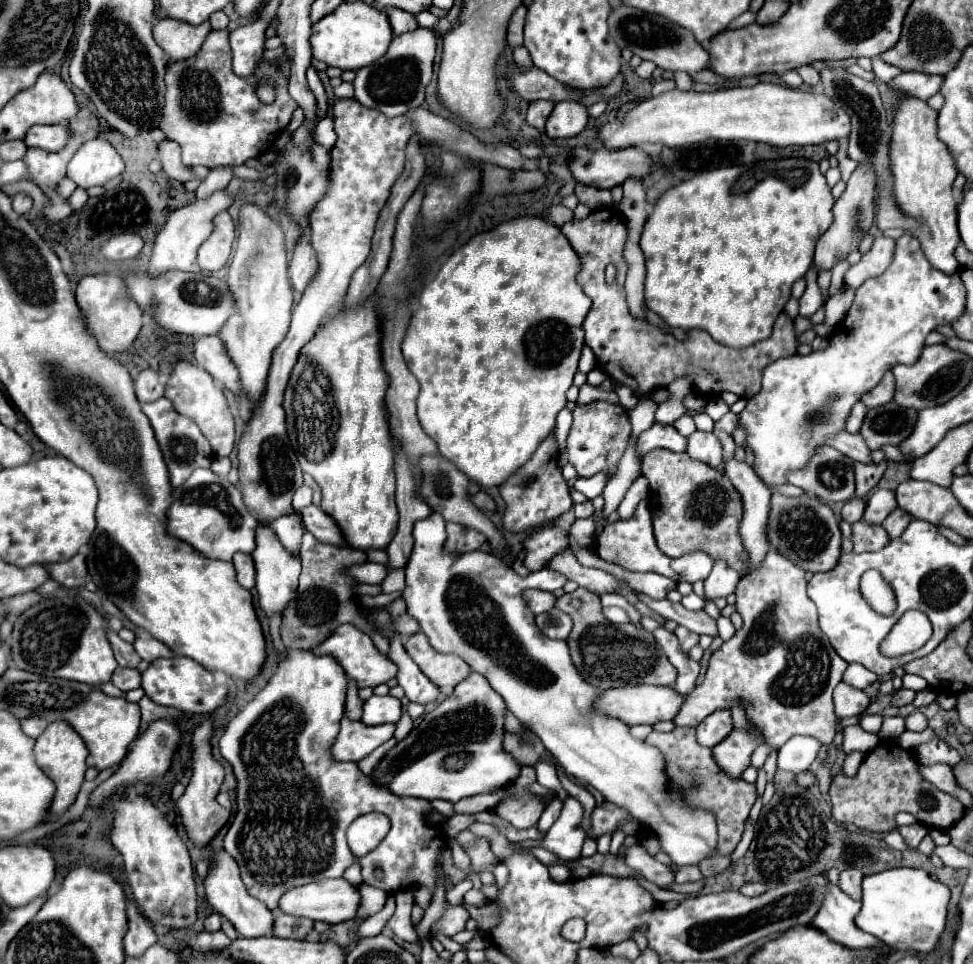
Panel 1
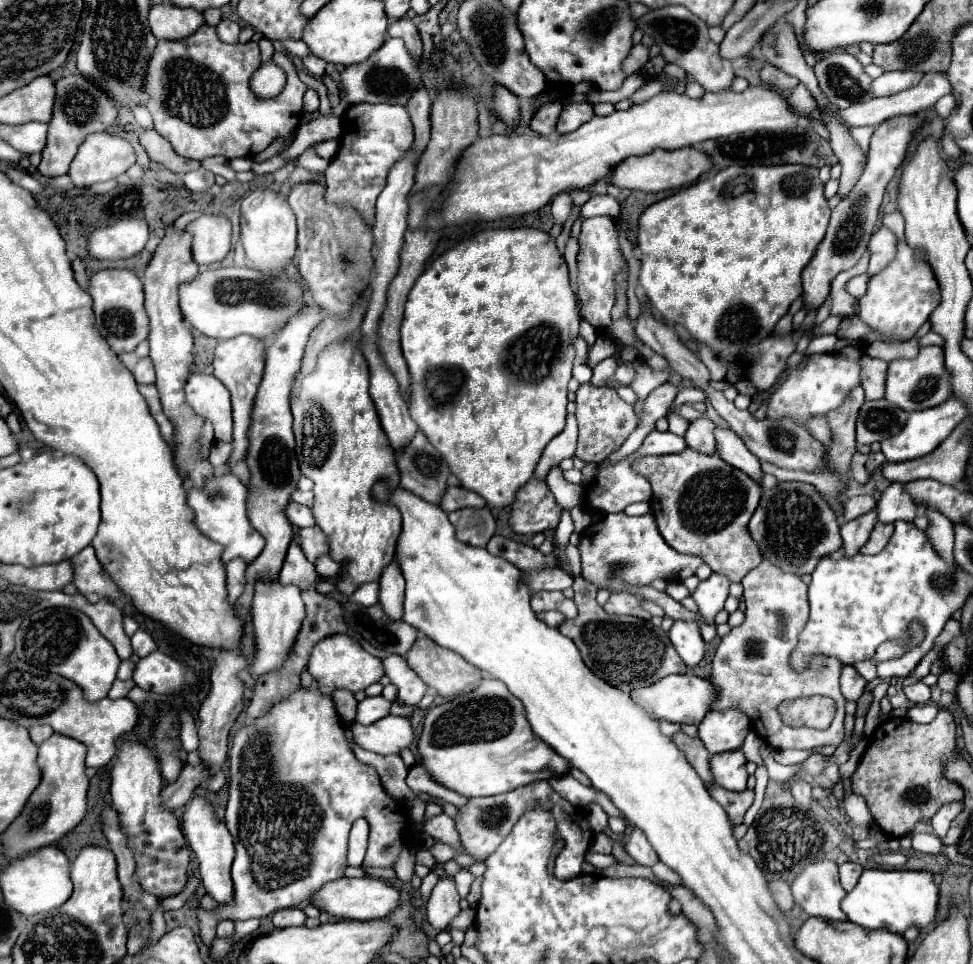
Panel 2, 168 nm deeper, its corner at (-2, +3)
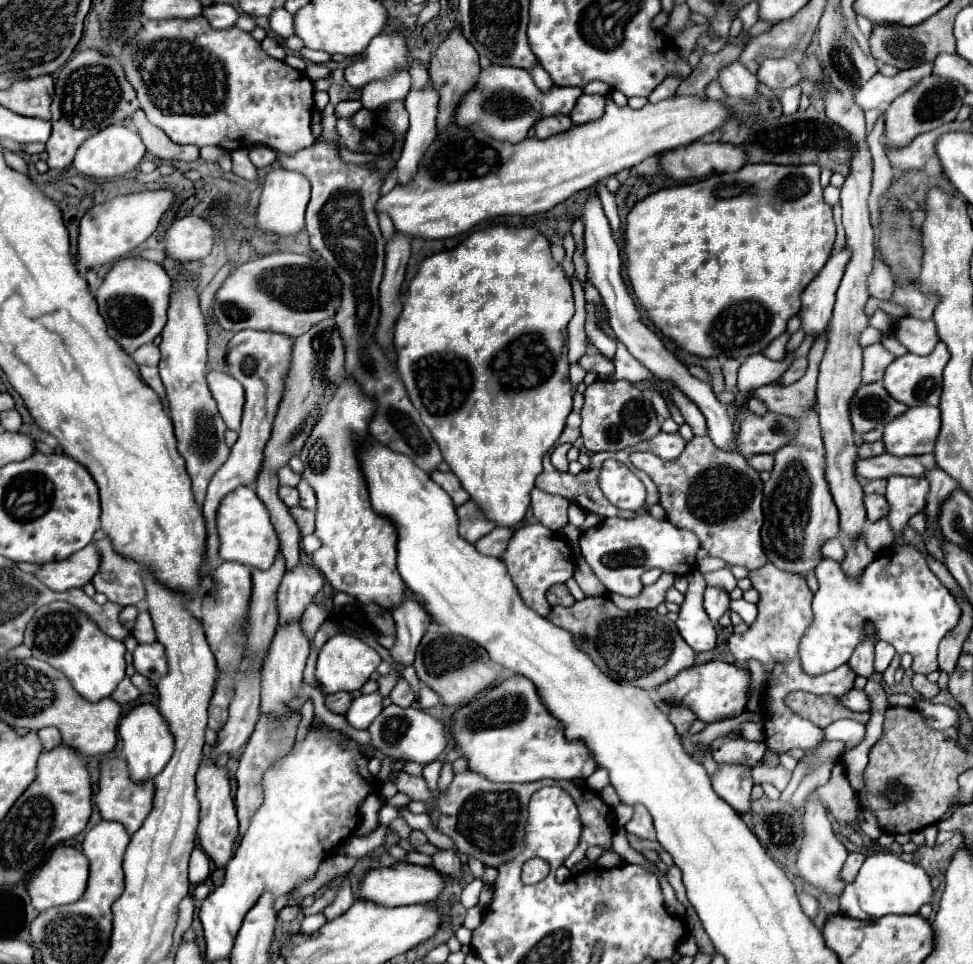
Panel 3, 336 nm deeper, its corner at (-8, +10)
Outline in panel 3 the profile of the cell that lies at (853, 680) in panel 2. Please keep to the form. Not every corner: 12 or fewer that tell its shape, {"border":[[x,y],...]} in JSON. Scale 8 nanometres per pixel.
{"border":[[865,623],[865,637],[849,665],[855,675],[873,675],[875,627]]}

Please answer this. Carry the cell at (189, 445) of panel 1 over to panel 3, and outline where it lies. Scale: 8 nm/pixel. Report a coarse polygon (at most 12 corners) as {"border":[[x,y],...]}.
{"border":[[141,365],[143,381],[161,397],[167,409],[165,389],[157,367]]}

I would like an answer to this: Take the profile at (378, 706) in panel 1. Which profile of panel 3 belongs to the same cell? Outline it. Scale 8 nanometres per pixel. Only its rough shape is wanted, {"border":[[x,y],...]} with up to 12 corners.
{"border":[[379,693],[361,695],[345,719],[353,729],[367,729],[381,709]]}

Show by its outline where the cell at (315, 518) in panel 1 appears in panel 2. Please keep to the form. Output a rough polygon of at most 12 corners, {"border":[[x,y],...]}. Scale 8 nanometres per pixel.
{"border":[[289,502],[287,518],[299,528],[317,526],[311,508]]}

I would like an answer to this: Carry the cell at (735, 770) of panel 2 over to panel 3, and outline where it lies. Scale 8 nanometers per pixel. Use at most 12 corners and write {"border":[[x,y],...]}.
{"border":[[719,765],[715,793],[739,815],[751,811],[751,769]]}

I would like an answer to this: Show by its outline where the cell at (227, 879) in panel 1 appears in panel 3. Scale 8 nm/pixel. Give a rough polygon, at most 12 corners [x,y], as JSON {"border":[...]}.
{"border":[[227,767],[197,771],[199,845],[215,867],[239,829]]}

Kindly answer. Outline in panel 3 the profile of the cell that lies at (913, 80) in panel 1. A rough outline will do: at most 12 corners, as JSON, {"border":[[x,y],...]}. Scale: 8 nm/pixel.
{"border":[[933,63],[875,73],[855,93],[861,109],[881,109],[919,79],[931,75]]}

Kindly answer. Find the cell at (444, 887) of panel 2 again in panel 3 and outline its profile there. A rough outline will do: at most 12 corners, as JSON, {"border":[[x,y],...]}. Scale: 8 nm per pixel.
{"border":[[439,849],[433,855],[435,869],[457,877],[461,861],[453,849]]}

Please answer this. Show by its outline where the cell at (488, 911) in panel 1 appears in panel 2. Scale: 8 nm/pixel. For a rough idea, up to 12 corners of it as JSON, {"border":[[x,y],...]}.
{"border":[[462,869],[454,876],[460,897],[470,892],[474,875]]}

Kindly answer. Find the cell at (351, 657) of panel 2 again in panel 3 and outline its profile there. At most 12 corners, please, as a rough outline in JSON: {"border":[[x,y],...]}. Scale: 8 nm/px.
{"border":[[351,635],[319,651],[315,679],[323,693],[357,691],[381,657]]}

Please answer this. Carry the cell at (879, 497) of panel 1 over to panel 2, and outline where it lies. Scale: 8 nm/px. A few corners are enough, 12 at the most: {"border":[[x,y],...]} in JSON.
{"border":[[877,508],[841,526],[845,556],[869,540]]}

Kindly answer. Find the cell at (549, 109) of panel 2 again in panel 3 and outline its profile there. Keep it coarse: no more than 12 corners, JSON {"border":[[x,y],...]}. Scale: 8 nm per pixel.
{"border":[[567,115],[545,117],[535,125],[539,139],[573,127]]}

